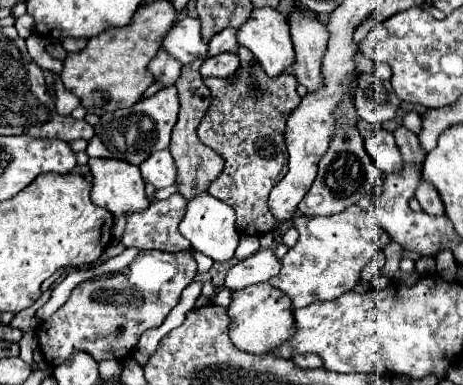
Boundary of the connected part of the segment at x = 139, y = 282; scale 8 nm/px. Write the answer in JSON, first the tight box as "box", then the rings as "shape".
{"box":[37,249,197,367],"shape":[[[191,249],[177,253],[141,251],[119,273],[99,275],[79,283],[69,299],[37,329],[39,347],[51,367],[61,365],[75,351],[89,353],[97,363],[105,359],[123,361],[133,355],[133,349],[143,331],[159,327],[167,313],[179,303],[181,291],[193,281],[197,263]]]}

